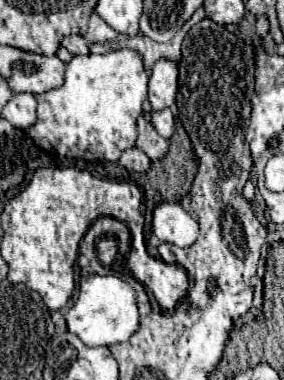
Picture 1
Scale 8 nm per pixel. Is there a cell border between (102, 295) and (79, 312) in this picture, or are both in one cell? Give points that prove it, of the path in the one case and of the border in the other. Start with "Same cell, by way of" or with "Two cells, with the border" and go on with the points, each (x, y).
Same cell, by way of (90, 303)

